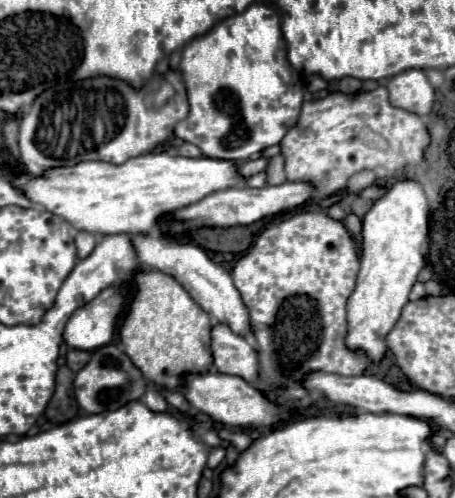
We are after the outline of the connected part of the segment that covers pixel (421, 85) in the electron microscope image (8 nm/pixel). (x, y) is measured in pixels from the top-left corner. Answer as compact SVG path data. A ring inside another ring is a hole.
M406 70L388 82L390 104L412 114L426 116L434 104L434 88L422 70Z

